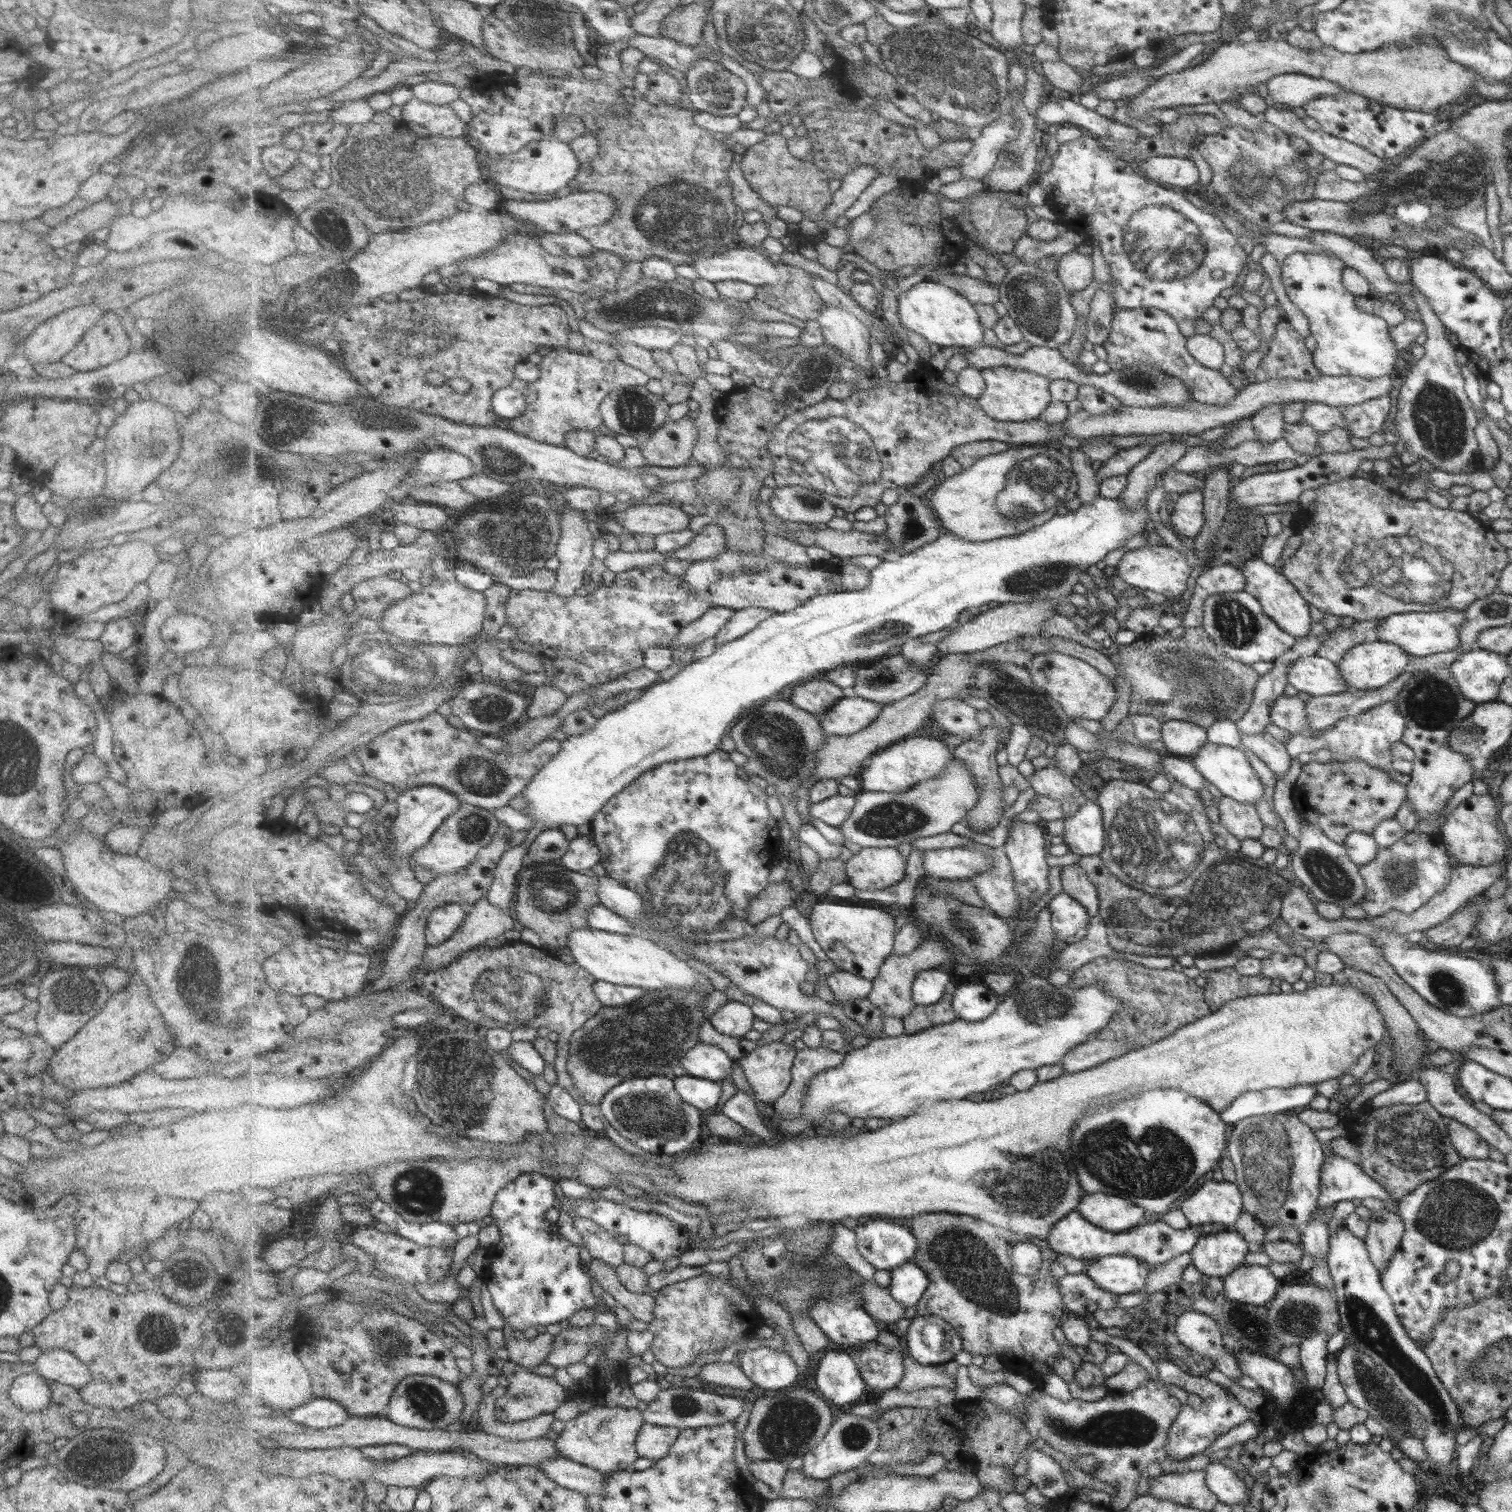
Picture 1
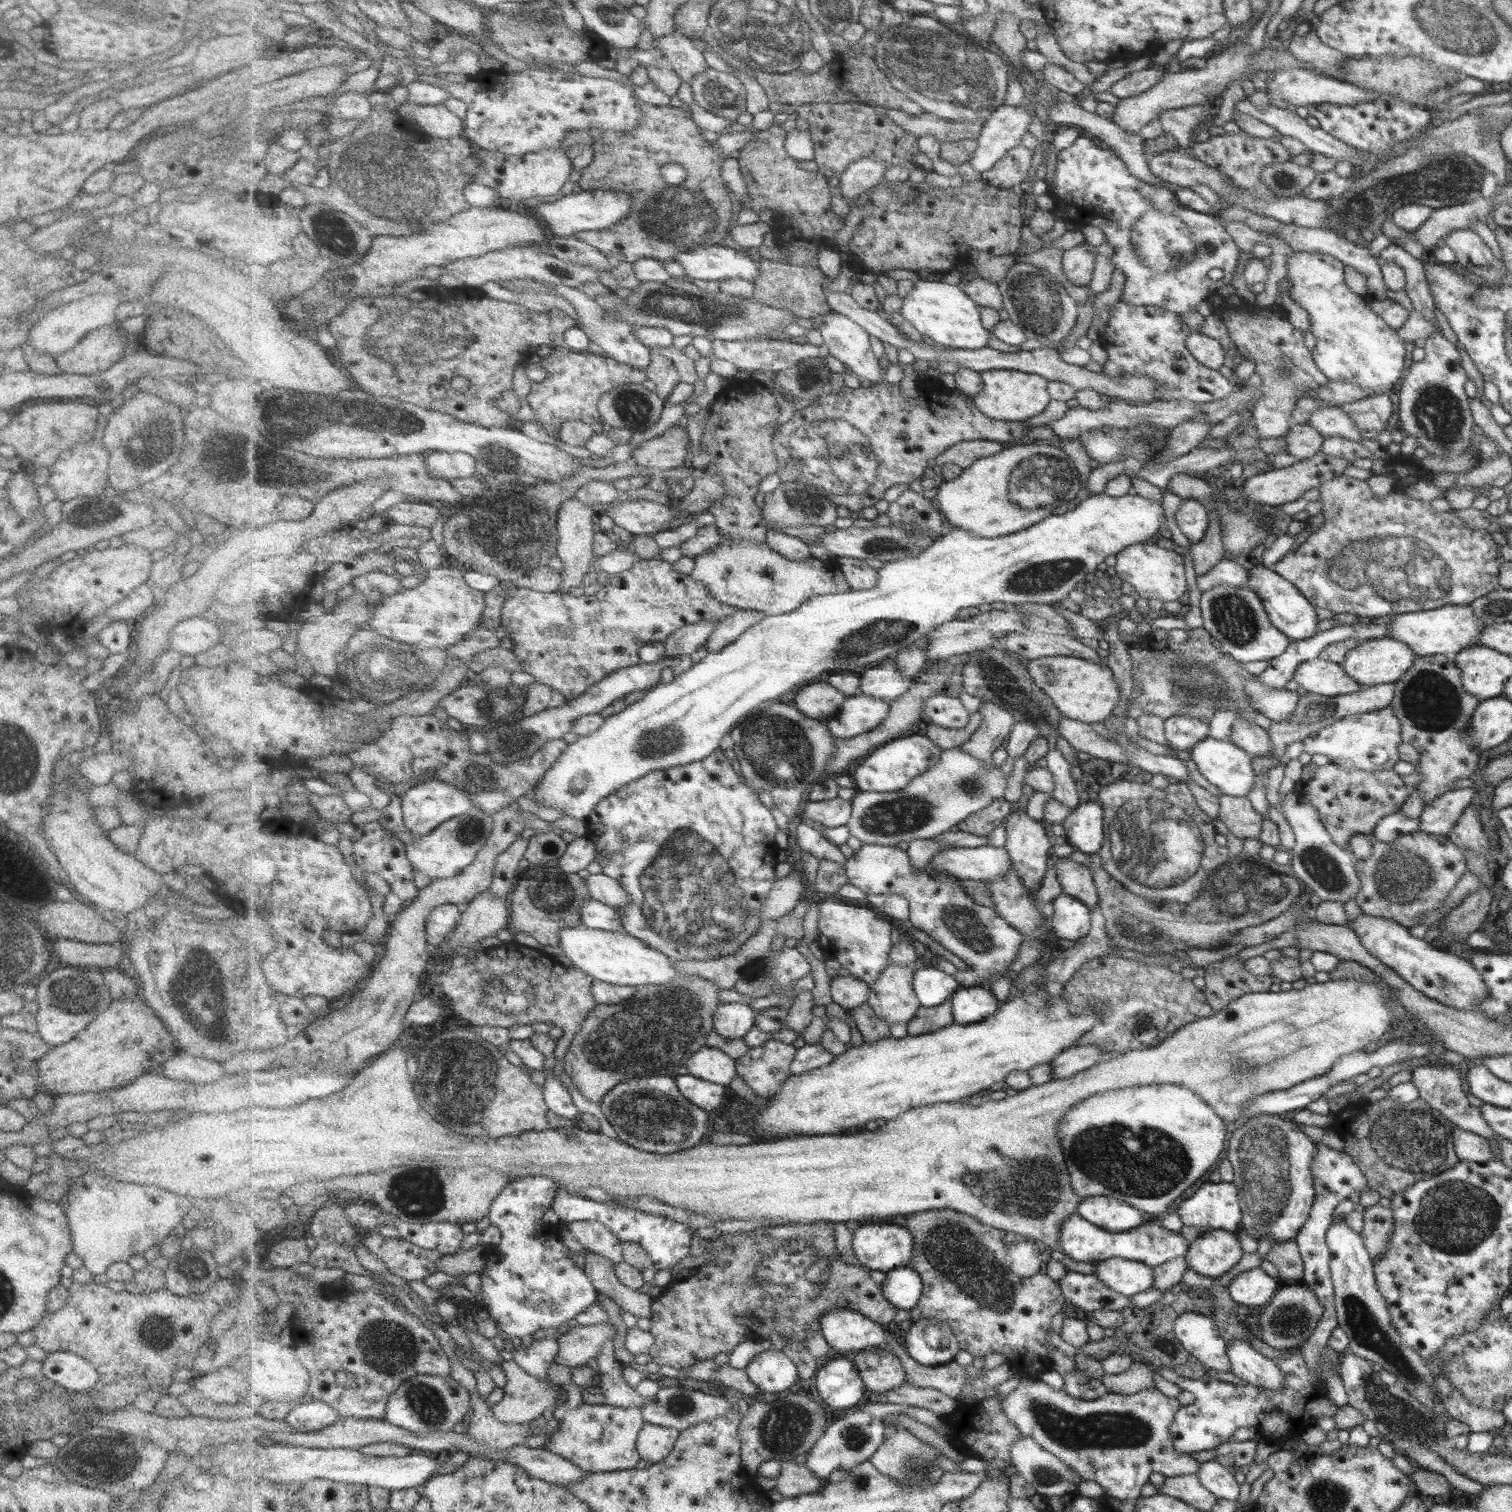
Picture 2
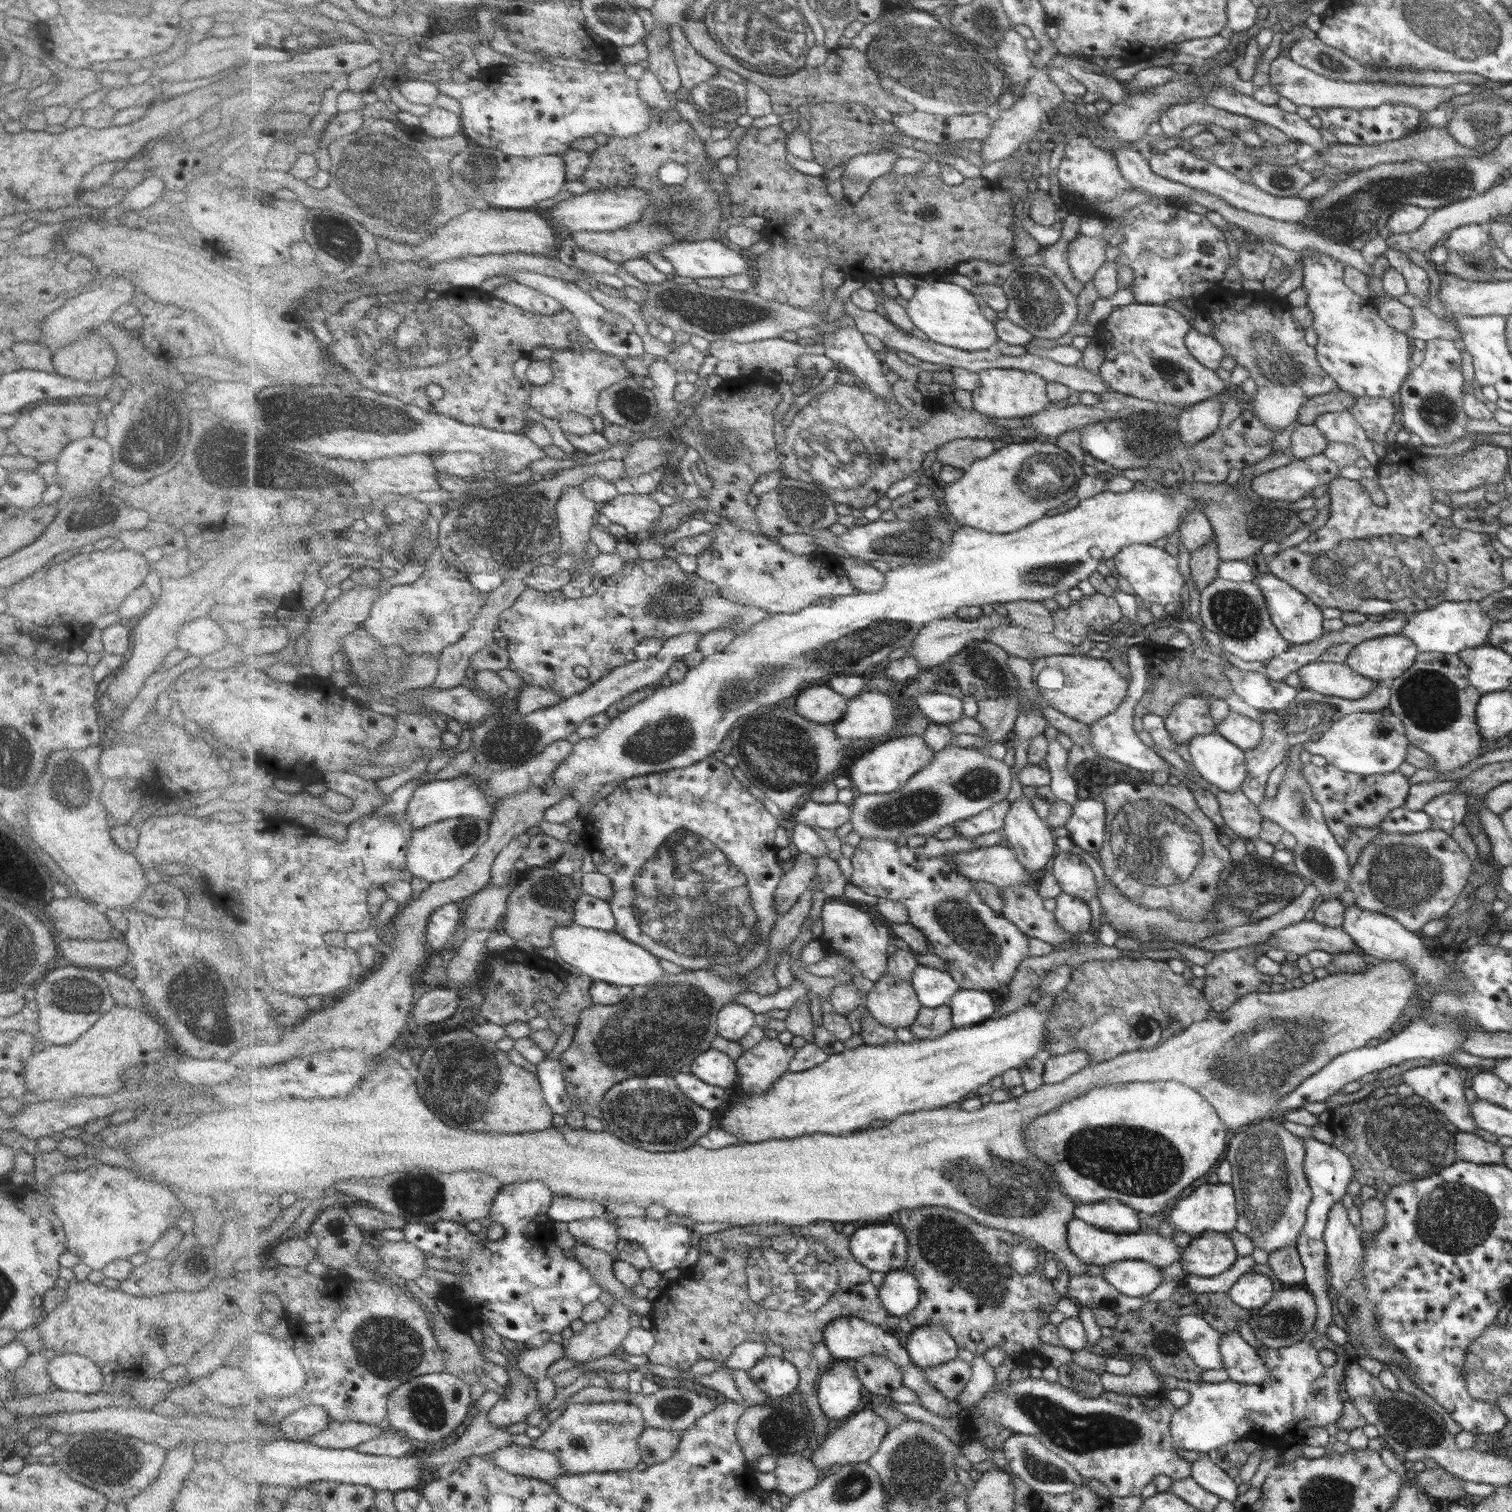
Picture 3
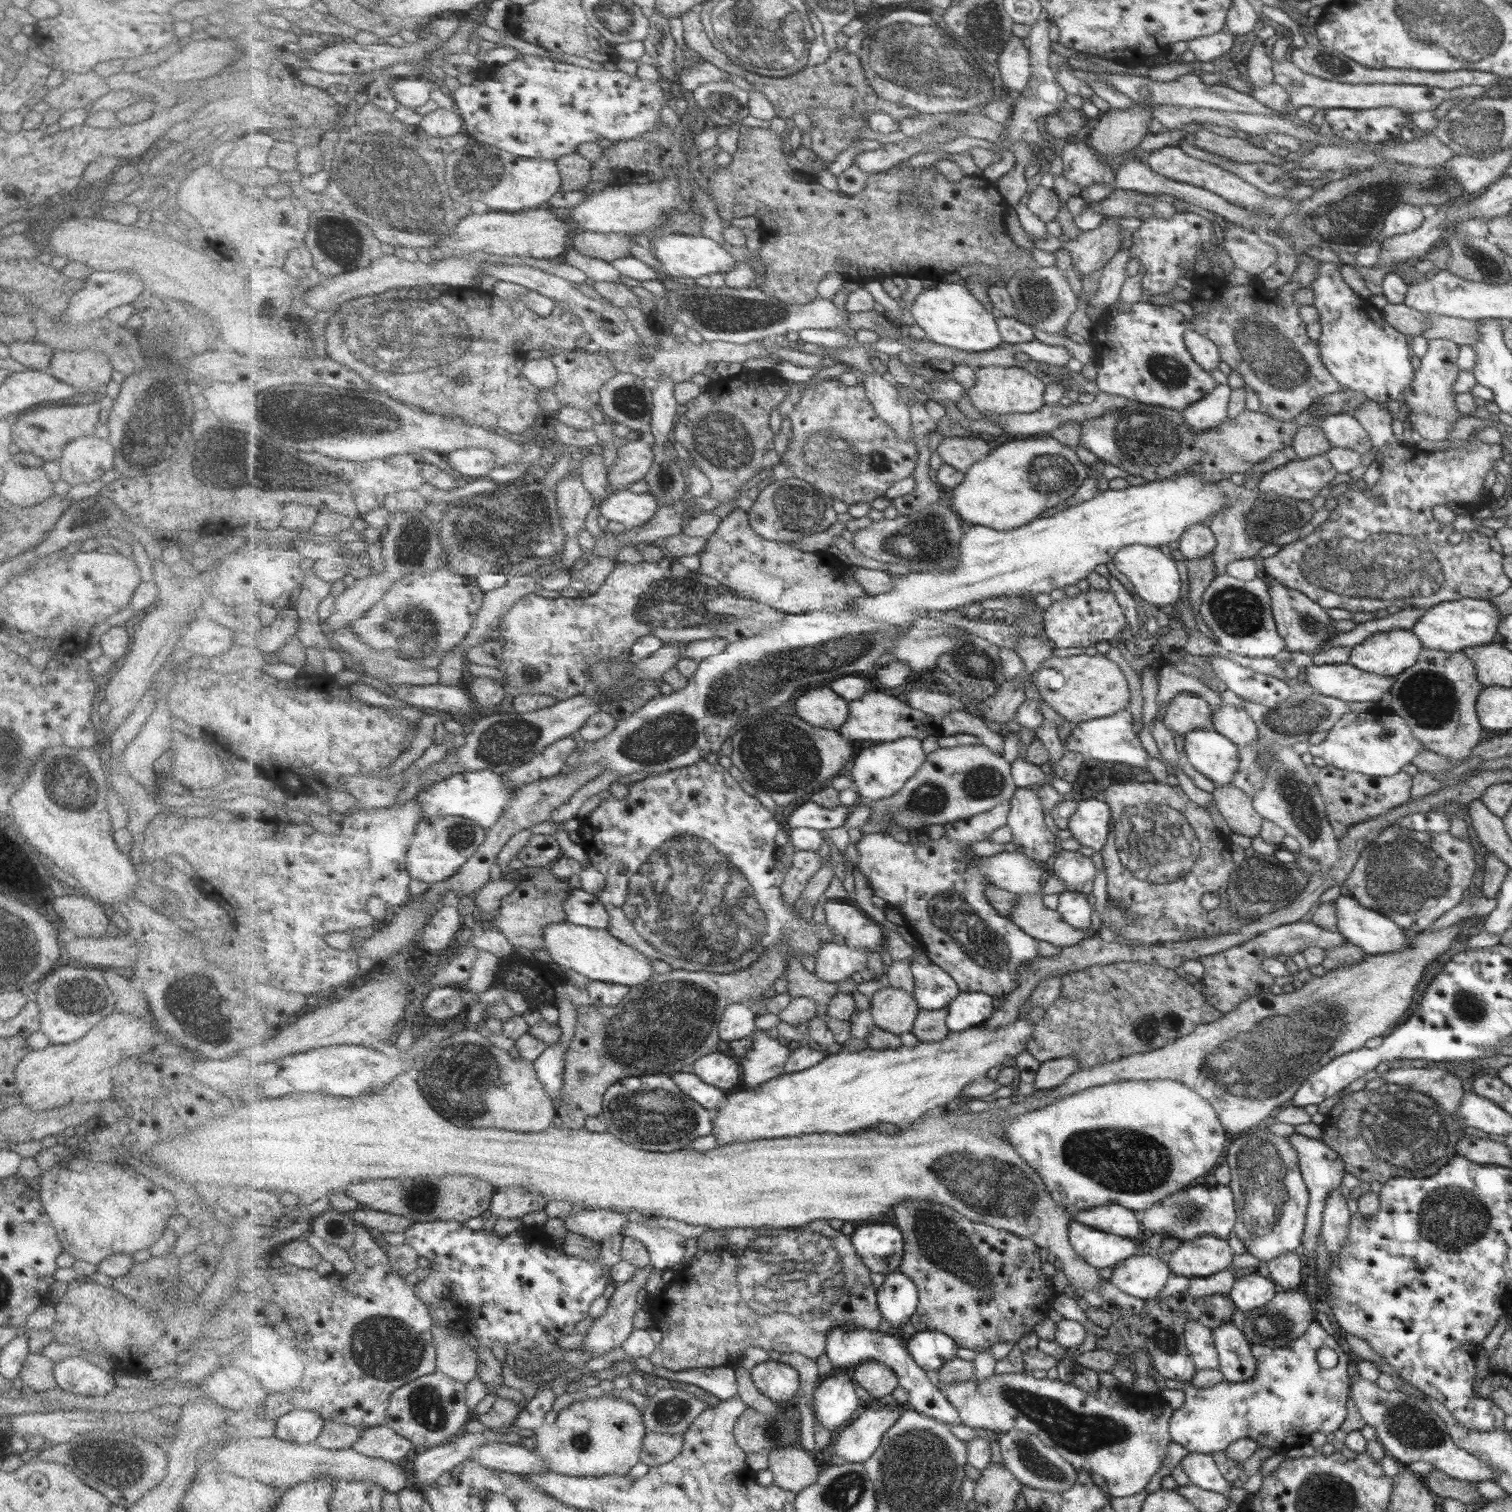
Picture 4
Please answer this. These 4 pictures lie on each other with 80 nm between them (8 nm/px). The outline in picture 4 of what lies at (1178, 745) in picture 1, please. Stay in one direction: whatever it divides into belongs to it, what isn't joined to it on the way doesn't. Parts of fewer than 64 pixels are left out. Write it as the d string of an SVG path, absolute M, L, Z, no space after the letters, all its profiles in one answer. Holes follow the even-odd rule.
M1180 693L1170 701L1162 722L1168 731L1184 738L1192 730L1214 730L1212 714L1210 703L1199 695Z

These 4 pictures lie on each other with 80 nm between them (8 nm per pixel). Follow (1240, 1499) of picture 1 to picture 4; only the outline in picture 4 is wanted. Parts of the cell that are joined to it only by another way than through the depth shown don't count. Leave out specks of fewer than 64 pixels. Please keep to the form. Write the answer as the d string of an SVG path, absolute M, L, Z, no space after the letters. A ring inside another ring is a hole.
M1189 1452L1180 1460L1179 1465L1191 1479L1192 1485L1230 1497L1232 1485L1224 1479L1224 1472L1217 1467L1212 1455Z

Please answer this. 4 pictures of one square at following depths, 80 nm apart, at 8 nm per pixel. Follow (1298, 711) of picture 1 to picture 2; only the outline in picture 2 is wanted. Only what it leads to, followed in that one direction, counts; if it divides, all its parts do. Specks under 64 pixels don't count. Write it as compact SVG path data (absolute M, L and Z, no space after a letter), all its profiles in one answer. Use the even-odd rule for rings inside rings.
M1257 676L1247 680L1246 693L1250 705L1273 722L1289 720L1300 698L1296 691L1265 685Z

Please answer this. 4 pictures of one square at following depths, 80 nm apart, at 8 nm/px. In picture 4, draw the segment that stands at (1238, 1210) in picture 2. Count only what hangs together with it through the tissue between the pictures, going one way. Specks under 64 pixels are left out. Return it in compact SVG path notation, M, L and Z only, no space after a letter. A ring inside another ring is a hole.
M1195 1185L1184 1187L1164 1197L1142 1216L1142 1232L1149 1231L1167 1238L1177 1238L1182 1242L1192 1241L1205 1235L1214 1235L1228 1241L1232 1228L1238 1221L1238 1212L1233 1191L1230 1186Z

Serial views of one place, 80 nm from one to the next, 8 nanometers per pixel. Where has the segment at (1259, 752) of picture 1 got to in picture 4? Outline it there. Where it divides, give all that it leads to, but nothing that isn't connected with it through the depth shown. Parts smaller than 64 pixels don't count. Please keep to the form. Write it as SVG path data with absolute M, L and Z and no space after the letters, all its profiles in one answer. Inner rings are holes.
M1220 703L1211 716L1214 731L1226 735L1236 746L1246 746L1258 739L1258 728L1240 706Z

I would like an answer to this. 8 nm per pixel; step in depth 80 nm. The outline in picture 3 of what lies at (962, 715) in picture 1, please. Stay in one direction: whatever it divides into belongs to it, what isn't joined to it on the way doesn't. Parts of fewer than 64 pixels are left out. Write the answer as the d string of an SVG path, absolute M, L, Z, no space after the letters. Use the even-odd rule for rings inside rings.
M925 692L917 698L919 706L934 723L950 725L960 722L965 712L966 699L957 698L957 695Z

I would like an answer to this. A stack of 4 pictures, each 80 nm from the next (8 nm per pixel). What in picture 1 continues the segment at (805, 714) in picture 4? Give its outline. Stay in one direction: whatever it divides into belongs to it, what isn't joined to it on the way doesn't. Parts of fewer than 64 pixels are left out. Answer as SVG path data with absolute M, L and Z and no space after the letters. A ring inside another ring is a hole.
M826 677L794 687L793 703L815 715L832 710L846 696L843 688Z

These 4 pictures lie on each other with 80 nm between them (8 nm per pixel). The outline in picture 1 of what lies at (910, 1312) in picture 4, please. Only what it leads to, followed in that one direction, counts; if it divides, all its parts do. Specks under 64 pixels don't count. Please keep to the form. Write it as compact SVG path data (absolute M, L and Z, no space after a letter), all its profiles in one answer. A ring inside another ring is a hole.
M913 1262L892 1271L892 1295L906 1308L918 1306L924 1294L930 1290L932 1279L924 1268Z

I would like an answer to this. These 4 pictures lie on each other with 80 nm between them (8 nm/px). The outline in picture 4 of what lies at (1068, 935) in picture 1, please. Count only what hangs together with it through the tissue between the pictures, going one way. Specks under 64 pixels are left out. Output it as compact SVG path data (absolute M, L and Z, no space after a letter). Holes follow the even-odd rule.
M1072 891L1061 892L1056 911L1066 924L1078 930L1087 929L1092 924L1092 908L1085 894Z

